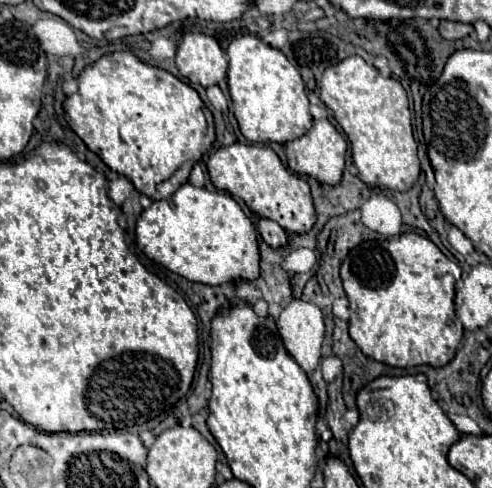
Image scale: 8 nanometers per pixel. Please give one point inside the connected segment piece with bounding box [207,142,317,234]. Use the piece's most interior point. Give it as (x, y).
(253, 173)

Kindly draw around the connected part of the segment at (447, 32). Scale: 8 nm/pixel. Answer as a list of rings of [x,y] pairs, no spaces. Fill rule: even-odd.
[[[441,20],[439,32],[445,40],[461,40],[473,32],[473,24],[463,24],[463,22],[451,22],[451,20]]]

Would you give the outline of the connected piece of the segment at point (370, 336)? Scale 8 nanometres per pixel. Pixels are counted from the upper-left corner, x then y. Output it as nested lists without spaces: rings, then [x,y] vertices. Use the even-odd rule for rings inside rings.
[[[405,232],[399,238],[381,238],[381,240],[367,240],[363,244],[359,244],[357,248],[353,248],[347,258],[341,264],[341,282],[343,282],[343,290],[345,296],[349,300],[349,336],[353,338],[353,342],[361,348],[361,352],[377,362],[389,364],[389,366],[399,366],[399,368],[411,368],[411,366],[419,366],[419,364],[431,364],[431,366],[445,366],[447,362],[453,360],[457,344],[463,338],[463,326],[459,322],[459,318],[455,316],[455,284],[461,279],[461,268],[458,263],[448,258],[429,238],[415,234],[415,232]]]

